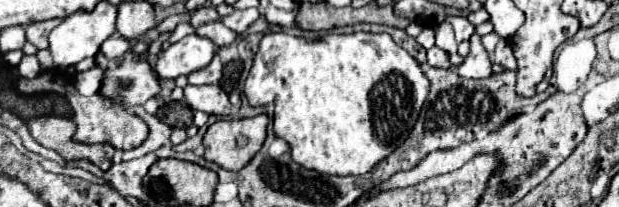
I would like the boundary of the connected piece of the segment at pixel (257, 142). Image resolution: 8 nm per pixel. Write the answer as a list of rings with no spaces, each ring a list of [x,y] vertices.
[[[266,115],[238,121],[216,121],[204,135],[204,159],[218,163],[222,169],[240,171],[260,151],[266,139]]]

